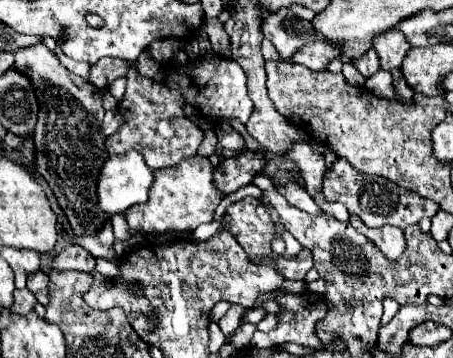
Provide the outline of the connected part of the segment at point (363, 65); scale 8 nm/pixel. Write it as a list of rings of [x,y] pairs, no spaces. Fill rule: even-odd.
[[[368,51],[368,55],[364,55],[364,59],[360,59],[360,63],[354,63],[356,69],[364,75],[364,77],[372,77],[378,69],[380,69],[380,59],[376,55],[376,51]]]

